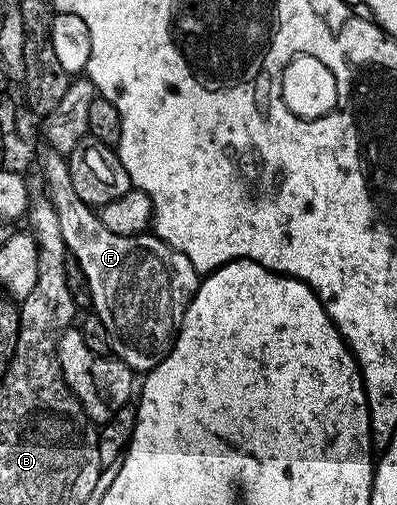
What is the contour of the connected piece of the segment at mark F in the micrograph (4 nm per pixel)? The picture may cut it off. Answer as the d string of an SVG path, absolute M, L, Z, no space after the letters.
M50 147L44 148L38 154L37 161L43 164L43 177L47 180L46 194L57 211L57 219L61 222L61 235L67 244L67 252L76 256L81 271L88 281L89 291L92 295L91 309L109 331L111 340L111 353L118 360L124 361L133 371L149 371L157 367L169 355L175 346L175 336L183 322L187 305L199 290L201 274L173 247L169 247L160 237L150 232L138 233L136 237L117 235L109 231L101 223L98 212L92 206L86 205L73 191L73 179L69 179L67 157Z

